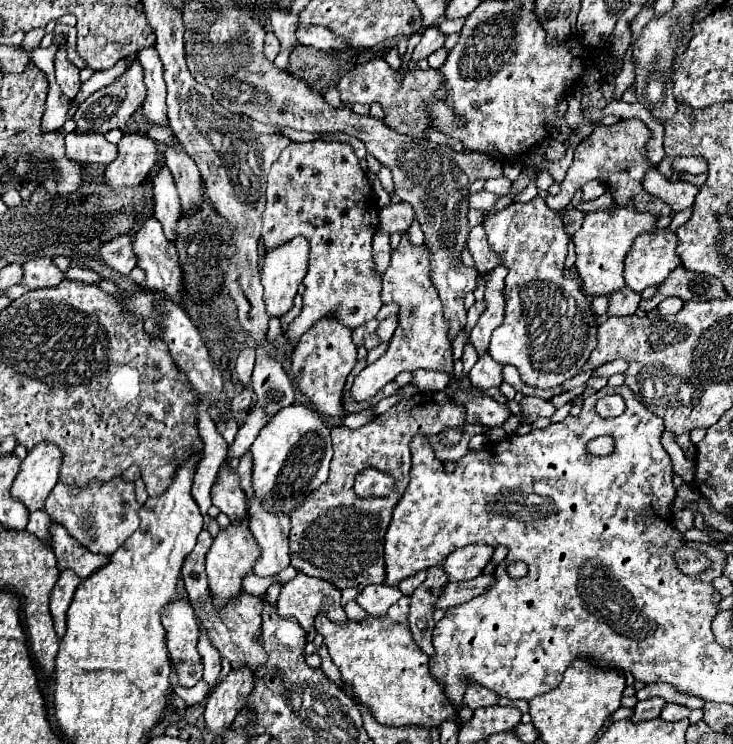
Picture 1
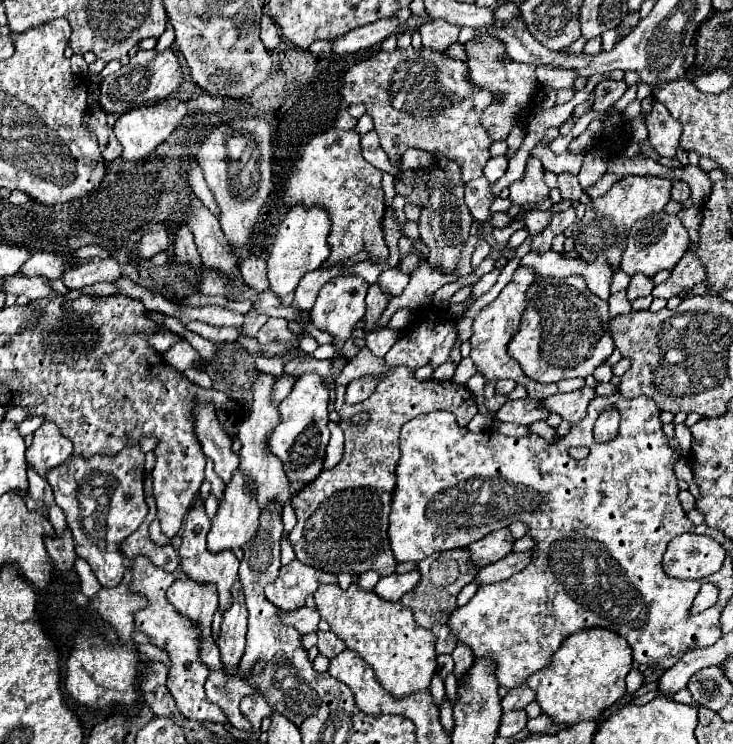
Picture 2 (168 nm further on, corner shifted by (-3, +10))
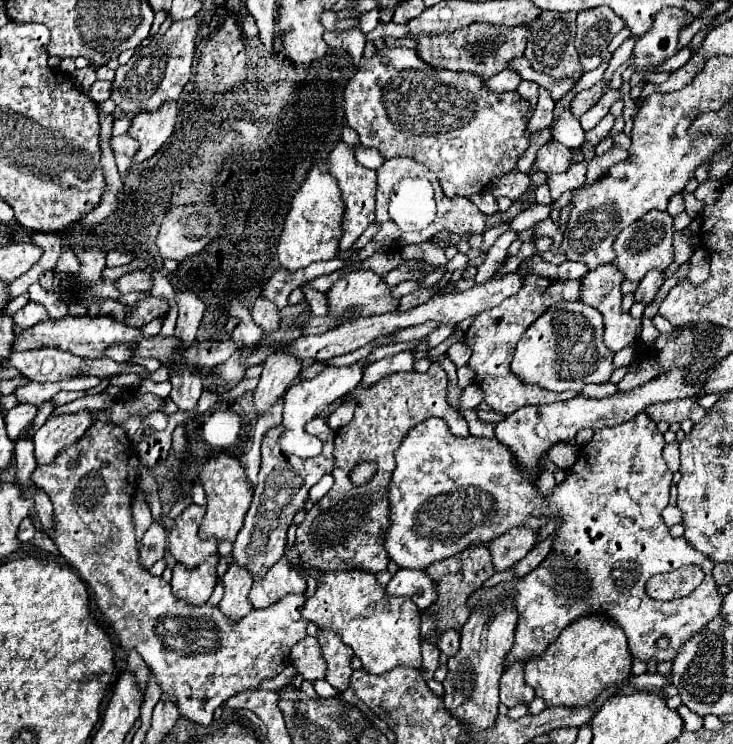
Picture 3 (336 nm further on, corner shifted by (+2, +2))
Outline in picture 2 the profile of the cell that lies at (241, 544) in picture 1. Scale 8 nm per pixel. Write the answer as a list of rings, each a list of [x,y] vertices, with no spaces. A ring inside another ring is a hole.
[[[236,471],[232,481],[224,489],[224,499],[220,501],[218,513],[212,519],[212,529],[208,533],[208,551],[222,553],[250,543],[258,531],[258,517],[260,509],[256,509],[256,501],[252,501],[252,485],[248,485],[248,481],[240,477],[240,471]]]

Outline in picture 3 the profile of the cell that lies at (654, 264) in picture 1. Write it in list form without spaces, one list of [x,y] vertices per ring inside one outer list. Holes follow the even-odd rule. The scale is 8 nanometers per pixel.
[[[649,211],[639,221],[625,227],[613,243],[617,253],[615,263],[625,279],[641,281],[651,269],[667,269],[673,261],[673,233],[673,217],[667,211]]]

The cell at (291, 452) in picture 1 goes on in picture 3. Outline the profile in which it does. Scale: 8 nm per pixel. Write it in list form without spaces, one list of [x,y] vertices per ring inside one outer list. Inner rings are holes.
[[[367,357],[355,361],[355,363],[347,365],[347,367],[325,367],[317,377],[301,381],[299,385],[295,385],[295,387],[291,387],[287,391],[285,409],[283,409],[285,433],[281,437],[281,449],[287,455],[297,455],[301,459],[307,459],[307,457],[313,457],[313,455],[321,453],[323,443],[317,437],[305,433],[305,423],[315,419],[331,401],[341,401],[343,397],[347,397],[347,393],[351,393],[359,385],[365,367],[367,367]]]

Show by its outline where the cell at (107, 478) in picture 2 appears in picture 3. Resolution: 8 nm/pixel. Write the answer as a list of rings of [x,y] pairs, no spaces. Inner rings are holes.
[[[95,421],[91,429],[87,429],[87,433],[77,443],[65,447],[51,465],[37,465],[37,469],[31,473],[31,479],[49,495],[53,503],[55,525],[49,533],[49,539],[93,591],[97,605],[117,631],[123,649],[135,649],[143,657],[143,661],[159,679],[163,693],[177,697],[183,717],[201,725],[209,725],[213,721],[215,707],[241,691],[259,689],[261,681],[273,679],[289,665],[291,647],[307,637],[307,621],[301,615],[301,607],[305,605],[307,595],[285,595],[267,609],[253,609],[237,621],[229,619],[219,611],[219,607],[209,603],[199,607],[173,597],[171,587],[163,577],[153,577],[139,565],[135,523],[131,515],[131,499],[137,489],[137,465],[139,459],[127,433],[119,425]]]

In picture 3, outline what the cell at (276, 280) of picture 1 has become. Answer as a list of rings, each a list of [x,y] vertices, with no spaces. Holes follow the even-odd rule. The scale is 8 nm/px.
[[[325,161],[313,165],[301,189],[295,193],[291,209],[285,217],[283,235],[277,249],[281,267],[287,271],[297,271],[307,267],[309,263],[333,259],[339,251],[339,237],[343,235],[343,211],[345,203],[341,199],[341,189],[337,185],[337,179],[329,173],[329,165]]]

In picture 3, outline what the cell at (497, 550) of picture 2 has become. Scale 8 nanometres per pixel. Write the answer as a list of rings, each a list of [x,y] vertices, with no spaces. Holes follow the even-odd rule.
[[[513,527],[501,537],[493,539],[489,543],[493,565],[497,571],[505,571],[513,567],[517,561],[521,561],[537,543],[539,529],[529,529],[529,527]]]

